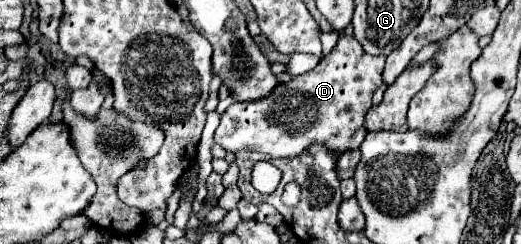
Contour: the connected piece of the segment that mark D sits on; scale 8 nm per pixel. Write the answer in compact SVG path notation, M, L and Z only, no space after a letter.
M342 33L338 45L332 49L330 55L322 57L316 69L294 77L290 83L280 83L270 97L262 101L244 101L234 103L222 113L220 125L214 133L214 141L222 145L226 151L258 151L266 153L270 157L294 157L302 153L312 143L322 143L334 153L344 153L350 149L358 149L366 137L364 117L372 107L372 95L382 85L382 69L384 69L384 55L368 55L362 45L354 39Z

